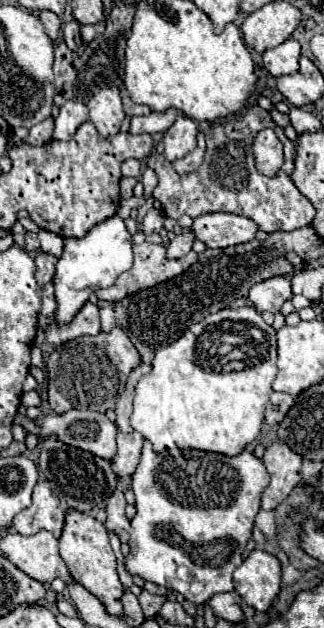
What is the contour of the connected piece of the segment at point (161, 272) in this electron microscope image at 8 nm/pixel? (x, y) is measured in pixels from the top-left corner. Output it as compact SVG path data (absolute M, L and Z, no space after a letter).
M141 243L133 245L135 261L129 271L125 271L115 285L107 289L99 289L95 295L101 301L121 301L127 295L133 295L137 291L149 289L157 283L163 283L179 273L183 273L187 267L191 267L197 261L197 253L191 251L187 257L181 259L169 259L163 245L157 243Z

